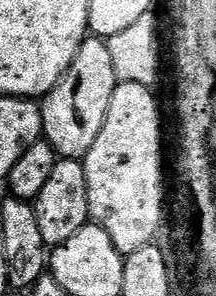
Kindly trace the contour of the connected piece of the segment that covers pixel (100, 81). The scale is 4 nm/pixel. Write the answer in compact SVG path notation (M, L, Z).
M86 38L74 54L74 62L62 74L62 78L43 97L40 113L44 119L43 139L47 140L57 157L65 160L80 160L94 146L94 138L106 122L110 110L110 98L114 98L117 86L114 58L110 58L108 40Z

